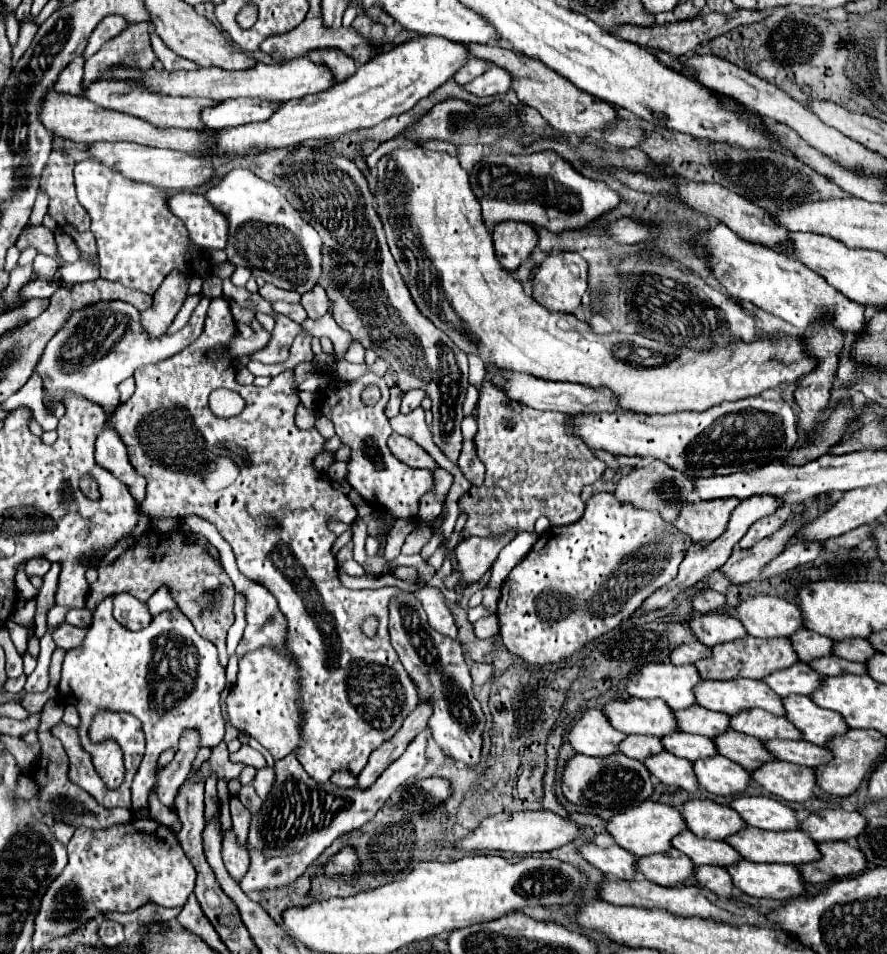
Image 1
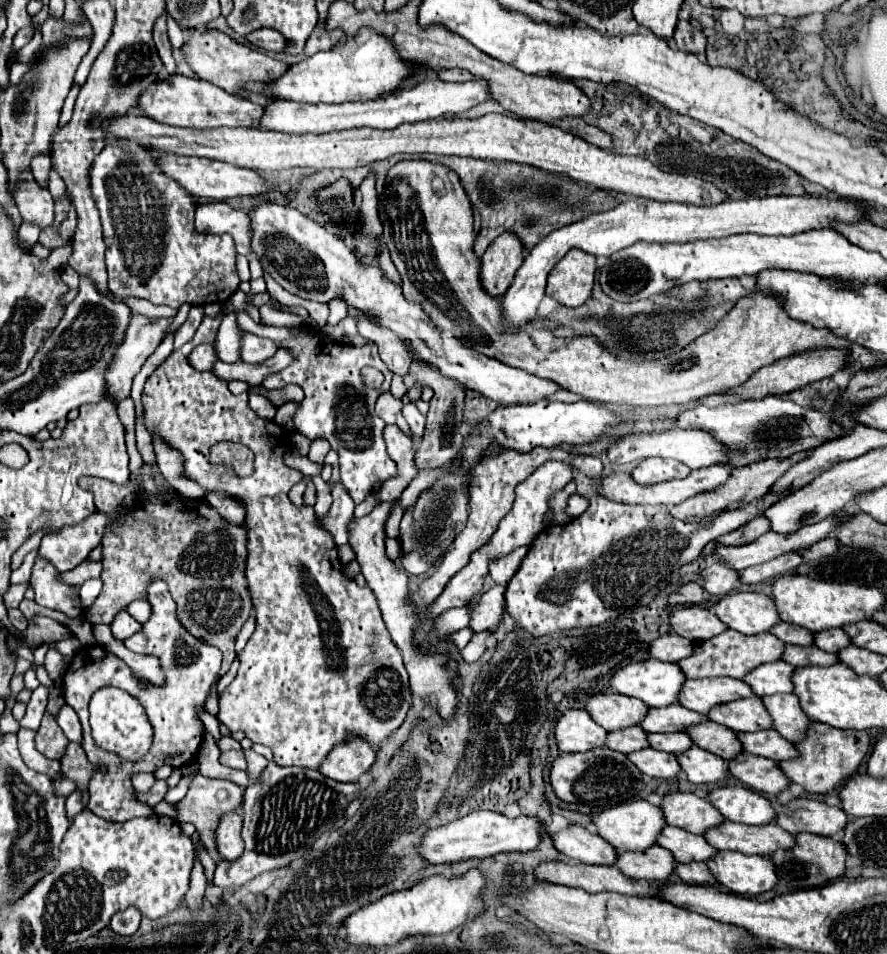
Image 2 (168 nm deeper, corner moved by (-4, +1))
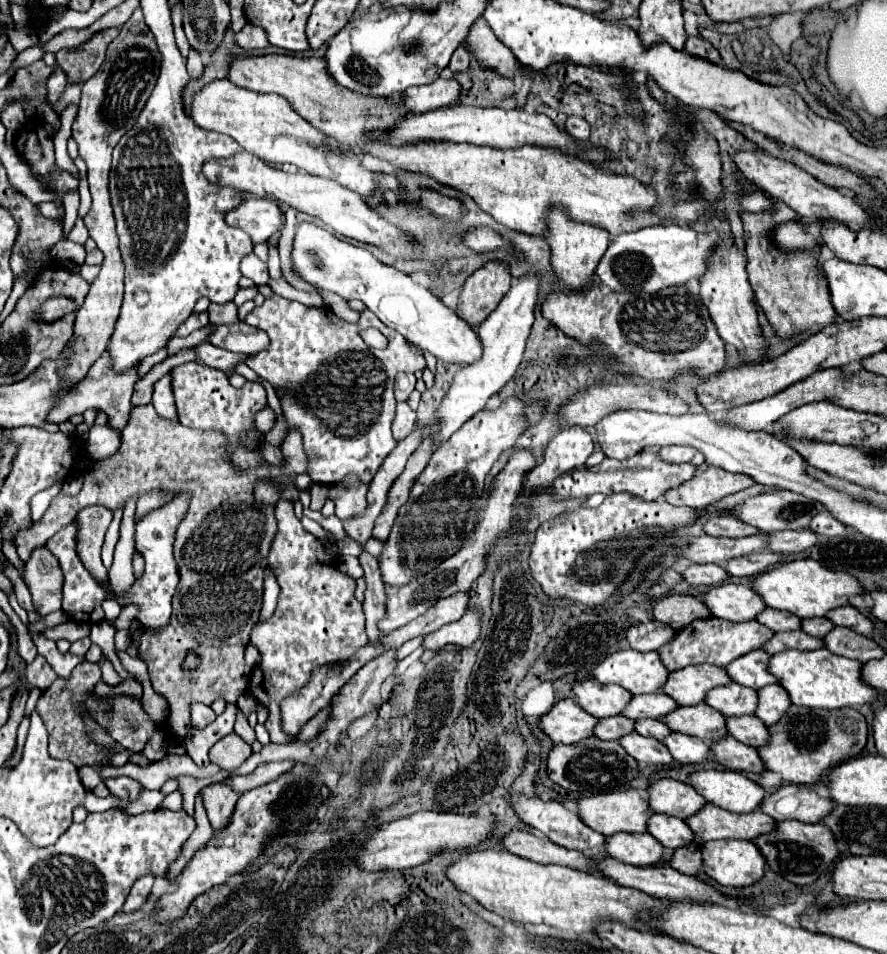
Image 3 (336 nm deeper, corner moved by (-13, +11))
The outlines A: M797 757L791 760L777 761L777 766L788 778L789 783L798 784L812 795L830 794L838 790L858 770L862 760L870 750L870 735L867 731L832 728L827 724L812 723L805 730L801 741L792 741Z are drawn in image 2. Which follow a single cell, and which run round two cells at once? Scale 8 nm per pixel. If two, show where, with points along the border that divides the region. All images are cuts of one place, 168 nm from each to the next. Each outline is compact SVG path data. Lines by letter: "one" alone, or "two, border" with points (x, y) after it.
A: one

